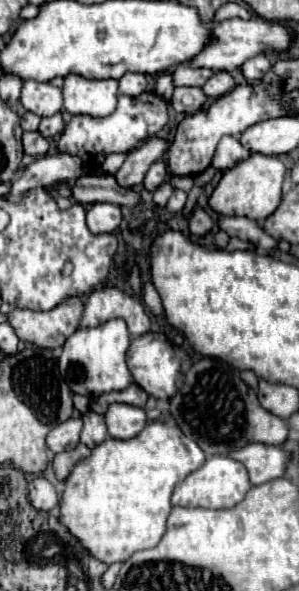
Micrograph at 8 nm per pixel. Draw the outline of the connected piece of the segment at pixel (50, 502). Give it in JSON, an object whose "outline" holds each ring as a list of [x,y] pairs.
{"outline":[[[36,477],[28,483],[28,495],[30,495],[30,503],[34,503],[34,507],[38,507],[40,511],[50,511],[58,507],[56,489],[44,477]]]}

